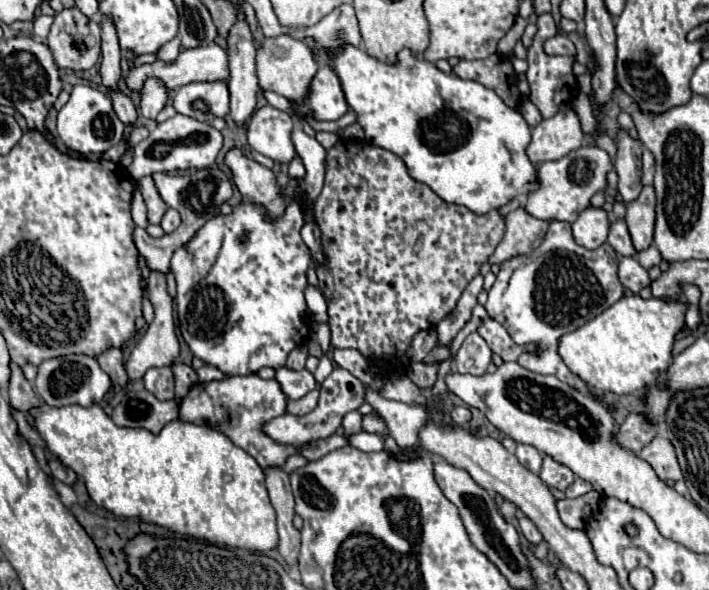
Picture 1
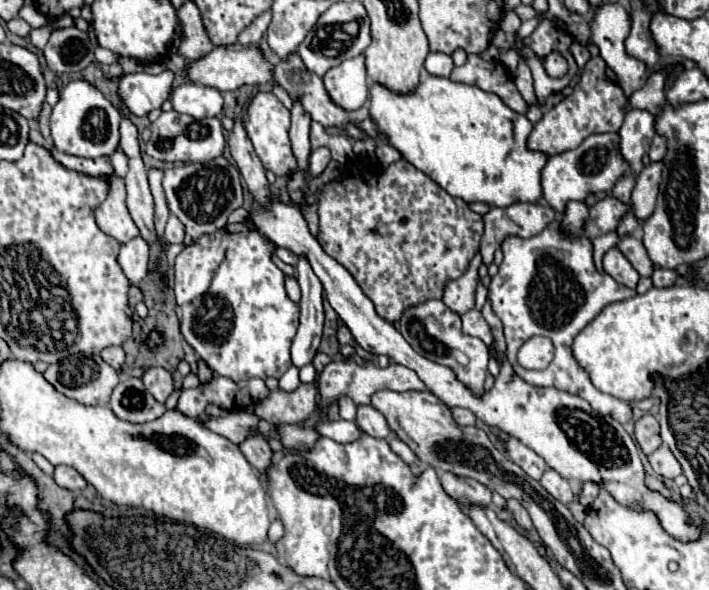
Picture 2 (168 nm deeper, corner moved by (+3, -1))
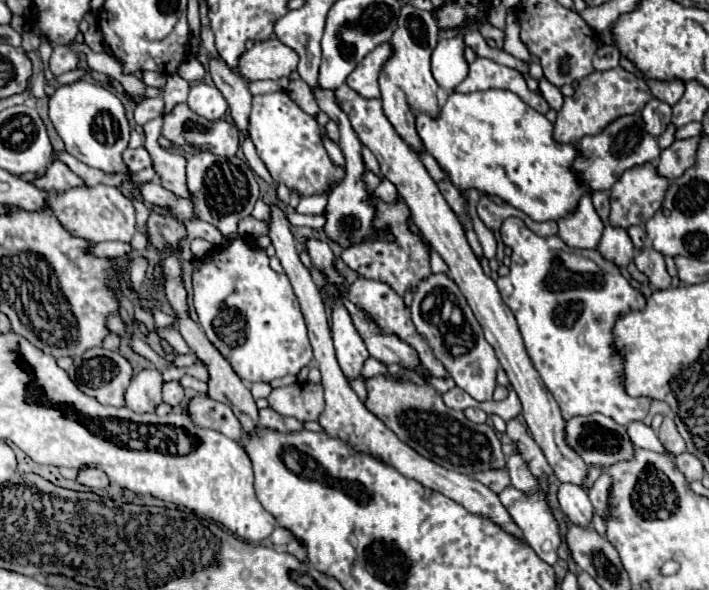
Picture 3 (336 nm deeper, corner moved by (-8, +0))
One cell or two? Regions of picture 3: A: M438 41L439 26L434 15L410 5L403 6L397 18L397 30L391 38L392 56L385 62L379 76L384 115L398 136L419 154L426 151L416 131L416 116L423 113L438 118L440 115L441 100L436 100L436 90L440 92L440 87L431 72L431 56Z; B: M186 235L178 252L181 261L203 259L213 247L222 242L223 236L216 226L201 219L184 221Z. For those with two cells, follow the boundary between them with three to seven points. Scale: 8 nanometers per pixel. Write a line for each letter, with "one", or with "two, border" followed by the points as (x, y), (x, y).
A: one
B: two, border (212, 247), (202, 237), (196, 237), (188, 245), (189, 252), (194, 259)

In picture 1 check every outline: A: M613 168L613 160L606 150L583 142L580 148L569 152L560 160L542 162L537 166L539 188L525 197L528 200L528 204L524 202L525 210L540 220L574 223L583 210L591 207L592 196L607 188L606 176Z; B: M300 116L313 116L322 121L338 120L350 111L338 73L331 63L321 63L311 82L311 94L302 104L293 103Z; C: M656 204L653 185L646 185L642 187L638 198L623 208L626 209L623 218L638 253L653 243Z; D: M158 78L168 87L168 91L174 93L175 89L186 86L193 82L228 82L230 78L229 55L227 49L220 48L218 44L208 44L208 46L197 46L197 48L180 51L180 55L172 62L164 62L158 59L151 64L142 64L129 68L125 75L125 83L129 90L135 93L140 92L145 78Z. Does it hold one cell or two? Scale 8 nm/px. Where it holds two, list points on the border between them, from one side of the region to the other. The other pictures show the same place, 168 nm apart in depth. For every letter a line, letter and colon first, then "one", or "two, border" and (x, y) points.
A: one
B: one
C: one
D: one

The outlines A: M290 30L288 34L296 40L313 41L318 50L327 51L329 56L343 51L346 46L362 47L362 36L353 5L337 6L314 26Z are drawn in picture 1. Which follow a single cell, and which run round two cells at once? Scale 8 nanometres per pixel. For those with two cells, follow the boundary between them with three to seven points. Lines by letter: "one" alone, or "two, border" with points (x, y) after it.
A: one

